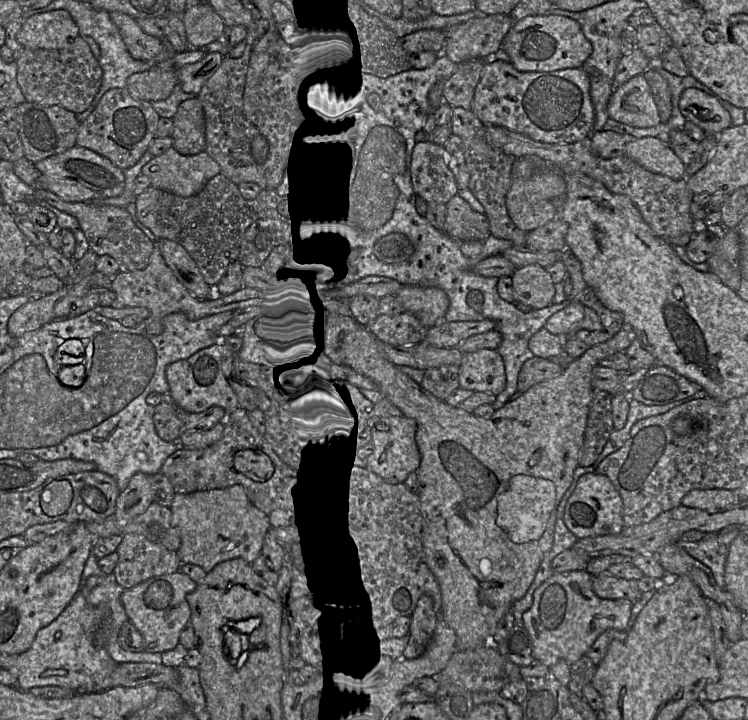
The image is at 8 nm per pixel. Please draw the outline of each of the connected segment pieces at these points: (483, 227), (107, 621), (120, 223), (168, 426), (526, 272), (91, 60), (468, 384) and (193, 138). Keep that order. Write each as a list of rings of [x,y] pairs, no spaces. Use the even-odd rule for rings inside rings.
[[[454,195],[446,204],[445,232],[458,241],[484,241],[490,234],[489,221],[464,199]]]
[[[91,553],[83,570],[82,594],[86,601],[101,613],[102,623],[97,632],[97,644],[101,645],[108,652],[110,657],[117,663],[126,662],[148,662],[161,663],[161,653],[132,652],[122,649],[117,641],[117,634],[122,624],[129,621],[121,604],[120,596],[124,589],[118,585],[112,576],[104,575],[98,565],[97,558]]]
[[[35,189],[33,202],[46,202],[60,211],[74,216],[87,239],[90,250],[98,256],[108,255],[115,259],[120,267],[119,272],[135,271],[147,266],[154,249],[154,242],[135,225],[125,208],[92,202],[66,202],[45,189]]]
[[[162,394],[160,403],[154,408],[153,424],[162,440],[177,442],[184,432],[209,429],[224,422],[227,415],[219,406],[212,406],[200,413],[190,413],[179,407],[170,394]]]
[[[538,264],[517,267],[512,275],[515,299],[532,309],[543,309],[552,304],[554,282],[549,273]]]
[[[78,36],[63,49],[24,48],[15,62],[17,83],[29,103],[58,105],[77,114],[90,106],[101,85],[102,69],[83,36]]]
[[[489,348],[464,354],[459,366],[458,381],[463,389],[497,396],[506,386],[502,357],[496,350]]]
[[[197,96],[179,104],[172,123],[171,137],[176,151],[183,155],[195,155],[205,151],[205,113]]]

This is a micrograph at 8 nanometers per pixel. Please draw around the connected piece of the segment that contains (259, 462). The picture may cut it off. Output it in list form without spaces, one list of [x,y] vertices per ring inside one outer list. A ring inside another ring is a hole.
[[[245,449],[236,452],[234,467],[238,472],[258,482],[267,481],[275,471],[272,459],[261,449]]]

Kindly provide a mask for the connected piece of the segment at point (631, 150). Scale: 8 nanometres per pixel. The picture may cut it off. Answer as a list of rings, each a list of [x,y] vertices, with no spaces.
[[[643,137],[625,145],[625,155],[645,169],[674,180],[686,177],[686,167],[669,144],[655,137]]]

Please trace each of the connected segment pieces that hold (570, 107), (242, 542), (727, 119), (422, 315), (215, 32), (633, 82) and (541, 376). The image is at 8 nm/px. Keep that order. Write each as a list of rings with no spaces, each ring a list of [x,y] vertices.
[[[485,62],[470,110],[484,125],[505,127],[549,144],[570,144],[590,137],[595,120],[590,80],[579,68],[520,72],[511,62]]]
[[[232,485],[227,488],[197,491],[188,494],[175,493],[171,506],[173,526],[180,534],[180,548],[177,551],[181,563],[190,563],[200,566],[206,573],[218,563],[242,558],[252,564],[262,553],[264,538],[271,529],[269,515],[254,506],[249,500],[243,486]]]
[[[684,90],[679,107],[687,121],[699,126],[709,136],[717,137],[732,126],[731,116],[719,100],[702,90]]]
[[[403,285],[395,296],[403,310],[416,316],[426,328],[445,322],[450,301],[442,289]]]
[[[207,2],[187,8],[183,22],[188,44],[196,49],[226,37],[227,25],[215,9]]]
[[[642,74],[614,88],[607,113],[623,124],[648,128],[660,123],[660,117],[648,82]]]
[[[533,356],[523,363],[519,371],[517,392],[523,393],[535,384],[559,376],[563,368],[550,359]]]

